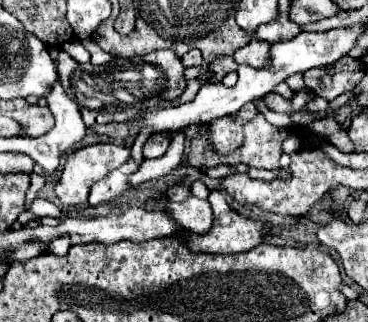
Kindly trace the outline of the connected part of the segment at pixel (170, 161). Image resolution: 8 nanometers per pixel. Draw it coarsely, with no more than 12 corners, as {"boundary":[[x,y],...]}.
{"boundary":[[181,131],[172,139],[168,154],[144,160],[128,184],[140,186],[162,178],[181,162],[185,150]]}

